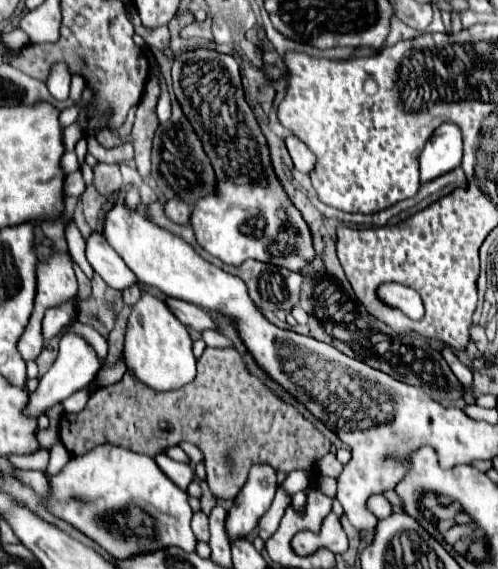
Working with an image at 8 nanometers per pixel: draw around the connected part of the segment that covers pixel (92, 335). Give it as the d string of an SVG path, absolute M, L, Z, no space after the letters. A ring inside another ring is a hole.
M74 322L67 327L67 332L81 335L96 351L99 359L104 362L108 354L108 342L92 327Z

